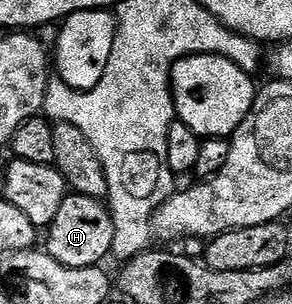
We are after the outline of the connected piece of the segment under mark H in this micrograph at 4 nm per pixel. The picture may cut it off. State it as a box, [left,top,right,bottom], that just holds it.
[45,192,113,267]

